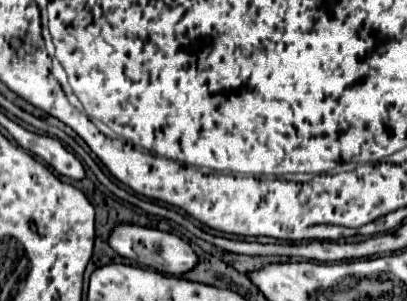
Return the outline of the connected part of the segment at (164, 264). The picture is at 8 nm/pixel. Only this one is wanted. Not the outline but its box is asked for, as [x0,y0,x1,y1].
[110,224,198,276]

